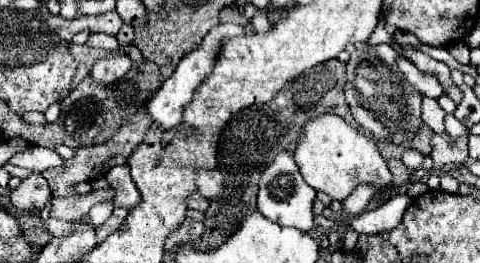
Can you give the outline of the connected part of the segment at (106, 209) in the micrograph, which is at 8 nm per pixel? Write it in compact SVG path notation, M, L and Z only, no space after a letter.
M102 202L102 204L96 204L90 214L88 214L88 222L92 224L92 228L98 228L102 222L106 222L106 218L112 214L114 210L114 204L112 202Z

